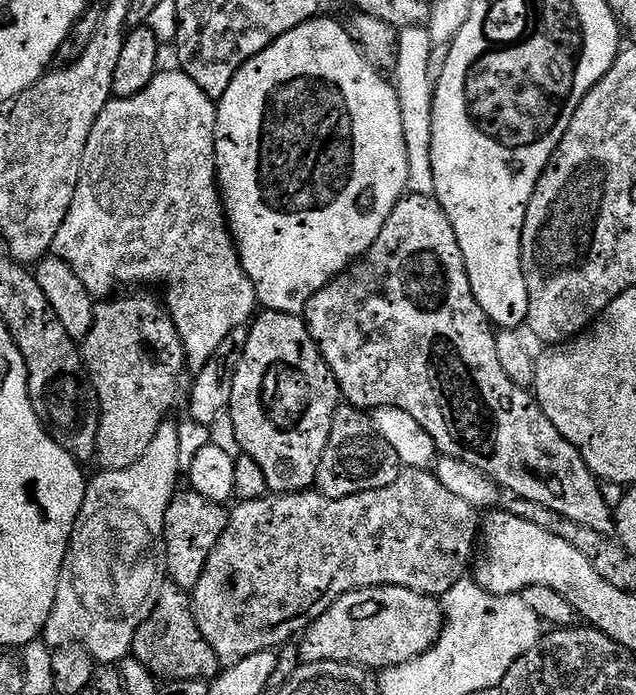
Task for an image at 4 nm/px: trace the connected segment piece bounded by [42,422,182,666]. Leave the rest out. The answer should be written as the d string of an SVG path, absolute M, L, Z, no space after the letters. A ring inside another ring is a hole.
M165 422L158 430L154 442L150 442L146 454L142 454L142 458L134 462L134 466L113 472L104 470L99 474L101 476L94 477L88 488L83 489L84 505L72 531L68 556L64 559L64 569L56 591L56 604L52 607L48 626L42 636L52 646L83 646L101 665L112 666L117 663L116 659L113 656L103 656L100 660L100 652L108 652L108 648L126 648L131 651L136 631L144 625L140 616L144 616L144 612L150 612L148 608L154 612L158 608L152 600L144 600L144 594L152 594L157 586L157 573L162 569L162 538L156 532L163 537L164 527L160 525L160 516L166 518L166 510L178 491L176 479L179 476L181 479L182 476L179 430L172 422ZM76 620L80 620L80 624L84 624L84 620L92 620L92 628L88 628L88 632L68 632L68 636L64 636L64 628L72 628Z

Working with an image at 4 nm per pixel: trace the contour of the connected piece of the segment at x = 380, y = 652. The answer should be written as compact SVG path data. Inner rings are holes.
M359 588L357 592L347 592L340 600L334 601L326 614L319 616L303 633L300 644L303 659L309 664L319 660L333 660L343 664L359 664L369 670L397 668L400 664L418 658L436 645L436 640L444 631L444 610L435 596L424 596L405 588Z

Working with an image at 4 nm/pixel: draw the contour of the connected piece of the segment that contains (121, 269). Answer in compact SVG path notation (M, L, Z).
M160 70L144 90L133 97L113 98L108 101L100 117L94 122L88 145L84 151L84 165L80 167L80 181L72 199L70 210L58 230L52 243L52 252L59 260L64 260L78 274L80 281L96 298L108 298L117 291L119 284L128 286L156 286L161 284L169 296L166 296L166 307L172 314L180 340L184 343L186 364L193 373L201 372L210 362L210 358L220 347L229 343L231 332L247 325L257 315L258 299L256 288L246 274L236 251L236 242L232 239L230 225L224 210L224 201L218 187L216 174L216 110L217 105L183 70L165 72Z

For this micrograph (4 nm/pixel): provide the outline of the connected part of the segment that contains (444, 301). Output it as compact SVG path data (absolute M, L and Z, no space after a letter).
M408 194L401 198L395 210L390 214L386 226L382 226L382 234L369 246L368 251L355 261L347 270L340 273L335 280L331 280L326 287L318 290L314 298L310 298L308 307L302 313L303 319L308 325L310 334L316 339L324 360L330 366L330 370L336 375L340 384L341 397L352 407L361 410L375 410L378 408L397 408L406 410L414 422L434 438L437 449L445 456L453 456L462 462L470 462L478 470L482 470L500 485L501 489L508 488L513 497L529 500L535 504L546 506L566 518L570 518L579 524L590 526L594 530L608 534L614 528L614 512L608 507L604 495L600 493L600 484L597 477L586 466L586 462L580 457L580 452L569 440L565 440L563 434L555 428L546 418L536 402L536 397L531 391L519 388L510 378L506 378L506 370L502 370L502 362L498 360L498 346L496 345L496 332L490 323L488 316L478 306L478 302L472 293L470 278L466 274L466 266L462 258L462 250L458 246L458 238L454 234L454 226L450 226L450 218L442 210L442 206L436 201L435 196L417 196Z

